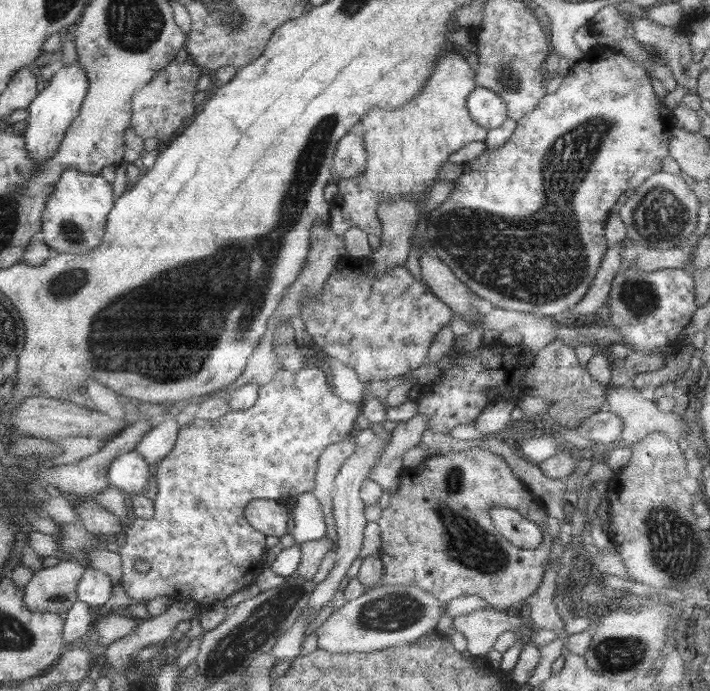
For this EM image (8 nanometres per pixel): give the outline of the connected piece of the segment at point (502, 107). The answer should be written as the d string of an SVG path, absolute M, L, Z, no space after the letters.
M476 86L466 97L466 108L474 122L486 130L498 128L508 116L506 103L496 92Z

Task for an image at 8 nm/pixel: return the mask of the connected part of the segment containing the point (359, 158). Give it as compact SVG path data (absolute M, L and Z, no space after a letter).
M346 133L338 142L333 157L333 170L341 177L342 182L356 178L364 173L367 164L367 153L363 138Z

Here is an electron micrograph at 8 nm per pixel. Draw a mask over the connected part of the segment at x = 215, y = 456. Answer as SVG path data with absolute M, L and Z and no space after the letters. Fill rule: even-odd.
M322 363L304 364L304 367L298 371L288 371L284 368L280 369L274 378L266 384L260 385L258 388L258 398L252 407L246 410L234 411L229 409L220 418L206 420L194 417L194 420L184 426L176 439L176 444L172 451L162 457L156 468L156 480L158 488L158 496L154 502L154 516L150 519L136 518L132 520L129 526L123 531L126 534L124 546L121 546L118 553L121 557L122 568L122 588L126 591L132 600L138 600L138 603L146 605L153 598L158 596L169 596L174 601L184 599L192 599L198 601L204 606L209 606L217 600L226 600L237 591L247 588L255 582L256 577L265 568L262 561L264 552L268 549L265 541L265 535L258 530L254 530L250 526L250 522L244 518L244 506L250 500L270 499L278 501L286 496L297 496L305 492L312 492L316 485L316 465L318 465L318 457L322 455L322 451L332 443L340 442L348 439L356 430L356 418L358 418L358 407L360 404L346 401L338 397L334 391L332 384L330 385L329 375L325 372L325 367ZM141 558L143 561L150 563L150 570L146 573L141 573L133 568L136 560Z

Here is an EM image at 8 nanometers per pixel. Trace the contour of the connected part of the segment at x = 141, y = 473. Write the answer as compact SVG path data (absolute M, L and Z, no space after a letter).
M138 451L121 454L110 462L106 478L112 486L126 493L142 495L146 493L150 466Z

